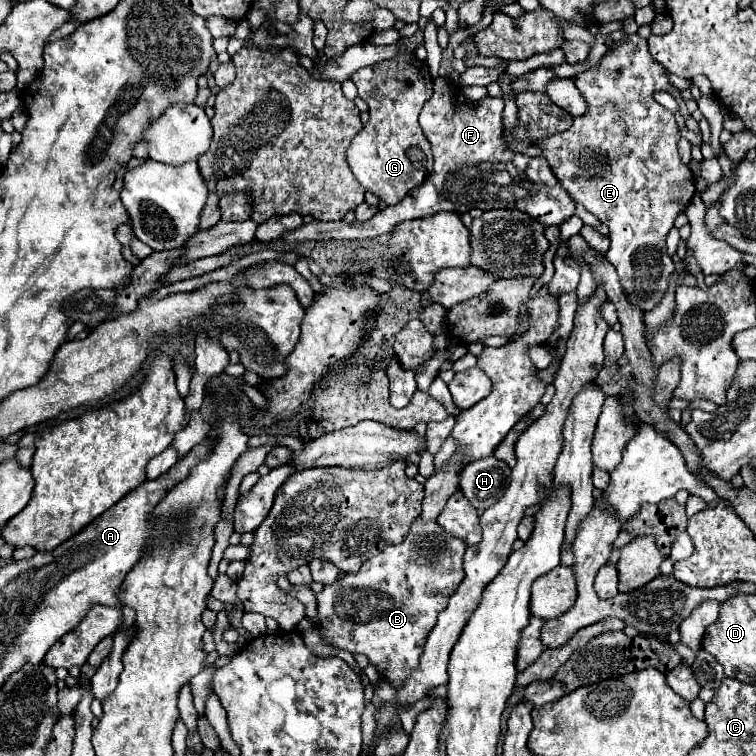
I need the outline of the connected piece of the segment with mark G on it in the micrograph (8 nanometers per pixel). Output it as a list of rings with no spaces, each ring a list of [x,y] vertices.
[[[404,53],[404,55],[396,55],[394,59],[388,59],[386,63],[378,63],[374,67],[358,69],[352,75],[352,81],[354,81],[356,89],[358,89],[358,97],[364,99],[368,103],[368,107],[370,107],[368,109],[370,121],[352,139],[352,143],[348,147],[348,165],[350,165],[350,171],[354,173],[354,177],[358,179],[358,183],[366,191],[374,193],[386,205],[396,205],[414,187],[418,187],[426,179],[426,175],[430,173],[430,169],[432,169],[430,143],[428,143],[428,139],[424,139],[424,133],[422,133],[422,129],[418,125],[420,109],[424,107],[424,103],[432,95],[432,75],[430,75],[430,69],[428,69],[428,65],[424,61],[420,61],[412,53]]]

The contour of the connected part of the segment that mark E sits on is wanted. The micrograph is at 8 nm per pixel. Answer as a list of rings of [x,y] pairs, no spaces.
[[[628,35],[622,43],[606,51],[596,67],[572,77],[588,103],[588,111],[574,117],[570,129],[534,141],[534,145],[540,147],[542,155],[548,159],[558,183],[574,199],[574,203],[584,205],[592,215],[610,227],[612,245],[606,251],[606,259],[618,269],[622,289],[626,291],[630,303],[642,311],[654,309],[662,301],[662,295],[666,295],[666,285],[676,269],[674,261],[666,253],[666,235],[674,227],[676,215],[688,207],[688,201],[696,191],[694,175],[688,165],[680,161],[676,149],[680,139],[676,119],[652,97],[656,91],[668,91],[668,75],[666,67],[650,55],[646,39],[640,35]]]

